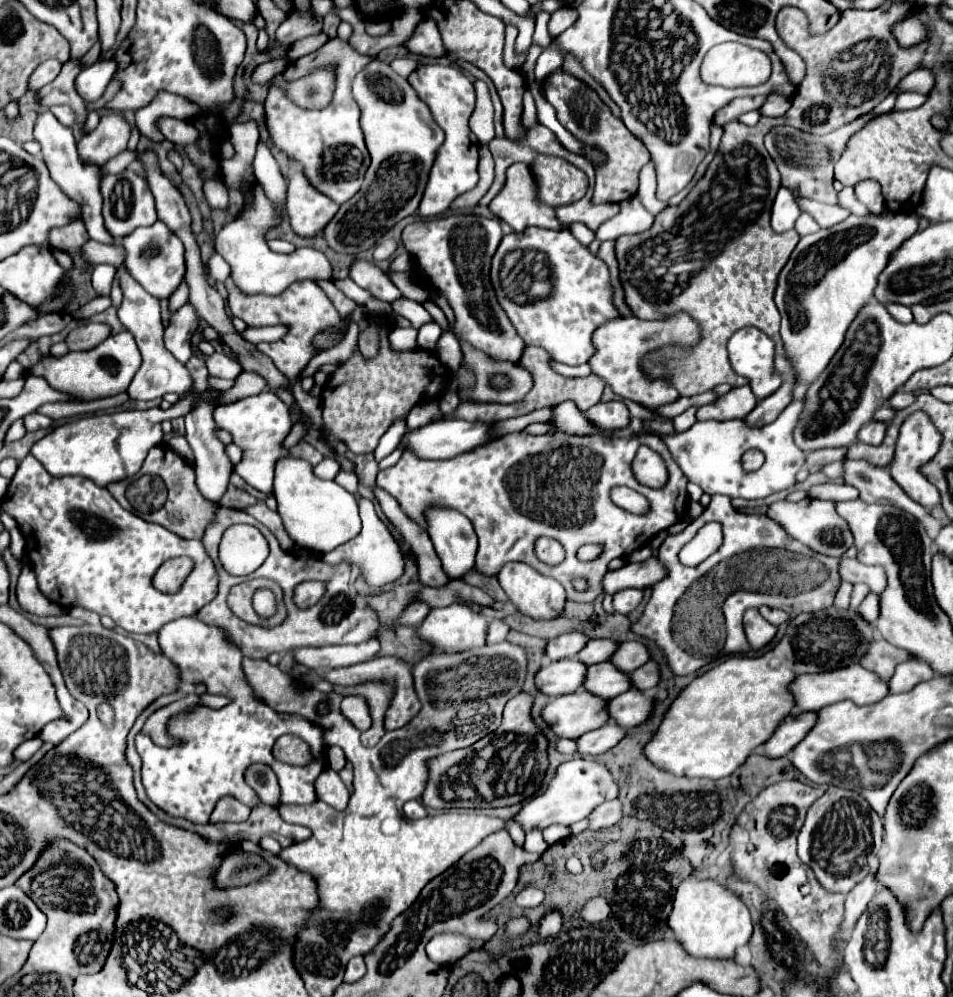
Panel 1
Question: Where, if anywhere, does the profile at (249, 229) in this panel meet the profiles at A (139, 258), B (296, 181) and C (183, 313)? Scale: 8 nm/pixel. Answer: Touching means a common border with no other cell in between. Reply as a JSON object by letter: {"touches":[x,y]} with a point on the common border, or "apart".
{"A":"apart","B":{"touches":[285,209]},"C":"apart"}

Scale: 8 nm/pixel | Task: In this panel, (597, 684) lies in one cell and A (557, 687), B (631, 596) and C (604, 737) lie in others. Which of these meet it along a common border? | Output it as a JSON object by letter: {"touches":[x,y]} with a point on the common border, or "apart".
{"A":{"touches":[585,676]},"B":"apart","C":"apart"}

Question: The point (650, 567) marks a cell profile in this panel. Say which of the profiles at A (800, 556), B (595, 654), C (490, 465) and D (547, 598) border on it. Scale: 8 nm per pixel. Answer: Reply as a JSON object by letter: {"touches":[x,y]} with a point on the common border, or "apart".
{"A":{"touches":[665,569]},"B":"apart","C":{"touches":[602,583]},"D":"apart"}

